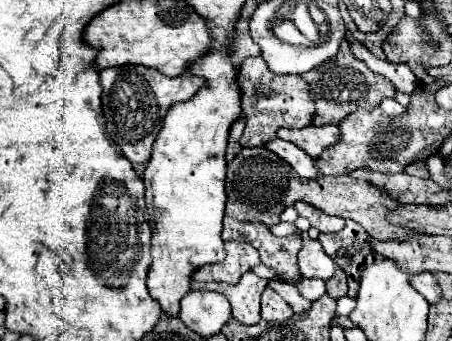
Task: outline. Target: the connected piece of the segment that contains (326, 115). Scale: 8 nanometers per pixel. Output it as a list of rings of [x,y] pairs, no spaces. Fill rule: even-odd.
[[[347,40],[341,42],[341,48],[333,60],[327,60],[325,64],[301,74],[301,78],[309,84],[309,92],[315,100],[315,114],[311,122],[313,126],[339,124],[345,116],[349,116],[349,112],[355,112],[357,108],[377,108],[383,98],[395,96],[393,84],[357,60],[349,50]]]

